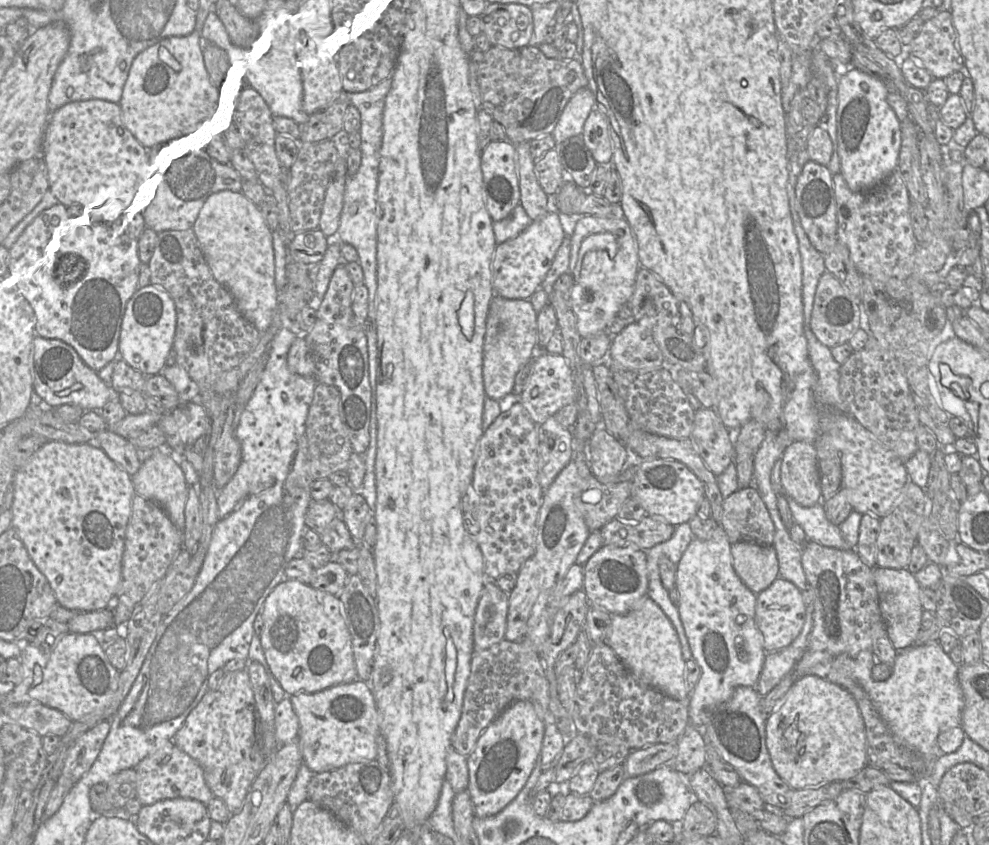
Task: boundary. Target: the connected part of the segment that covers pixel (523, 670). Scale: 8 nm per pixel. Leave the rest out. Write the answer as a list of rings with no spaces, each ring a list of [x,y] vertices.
[[[503,639],[485,650],[473,650],[462,713],[451,739],[451,748],[465,757],[470,755],[484,730],[518,700],[530,702],[543,722],[553,722],[549,711],[549,683],[540,656],[531,643],[526,639]]]

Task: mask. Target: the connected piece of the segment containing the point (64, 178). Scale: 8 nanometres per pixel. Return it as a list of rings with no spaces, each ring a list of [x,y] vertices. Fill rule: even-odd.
[[[101,100],[71,102],[51,113],[43,140],[43,159],[49,170],[53,194],[63,207],[85,207],[103,220],[119,220],[124,209],[137,202],[152,169],[152,155],[127,129],[120,105]]]

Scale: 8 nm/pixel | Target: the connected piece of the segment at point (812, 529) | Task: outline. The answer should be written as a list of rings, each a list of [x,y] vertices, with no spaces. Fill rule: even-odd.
[[[788,497],[788,503],[794,522],[802,527],[808,540],[840,550],[855,550],[843,539],[839,526],[827,519],[822,501],[804,507]]]

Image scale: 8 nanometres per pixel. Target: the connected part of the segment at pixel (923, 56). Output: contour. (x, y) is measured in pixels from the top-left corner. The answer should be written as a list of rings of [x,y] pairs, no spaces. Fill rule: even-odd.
[[[941,11],[924,21],[917,35],[907,45],[907,51],[934,79],[965,71],[950,11]]]

